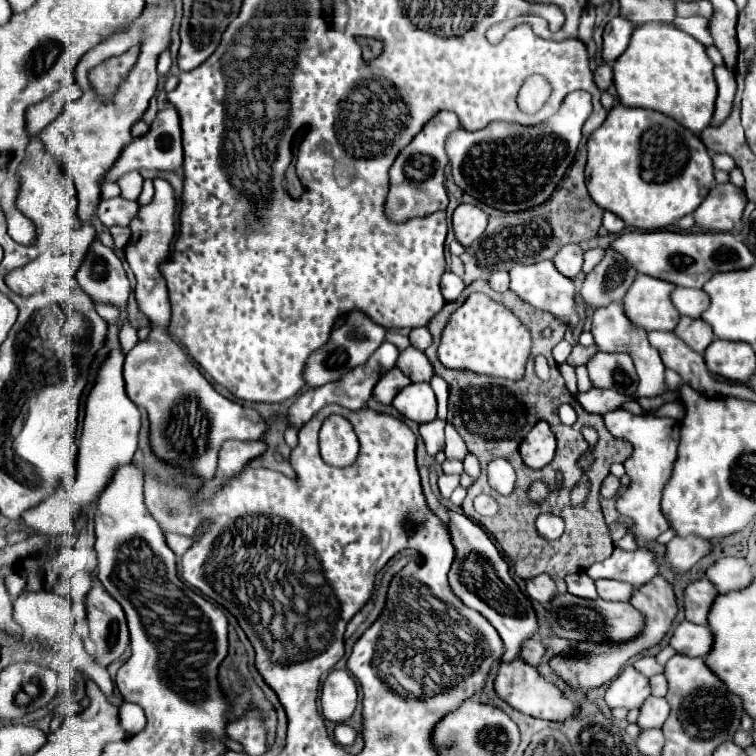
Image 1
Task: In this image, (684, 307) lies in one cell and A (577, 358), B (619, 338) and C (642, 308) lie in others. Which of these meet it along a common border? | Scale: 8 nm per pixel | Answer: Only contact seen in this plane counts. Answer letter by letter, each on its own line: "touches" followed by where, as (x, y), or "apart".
A: apart
B: apart
C: touches (673, 304)

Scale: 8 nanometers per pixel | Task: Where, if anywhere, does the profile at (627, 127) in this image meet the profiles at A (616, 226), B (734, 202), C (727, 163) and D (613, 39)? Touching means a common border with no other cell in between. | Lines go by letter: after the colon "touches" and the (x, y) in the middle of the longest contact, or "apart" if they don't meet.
A: touches (618, 216)
B: touches (703, 199)
C: touches (712, 160)
D: apart

